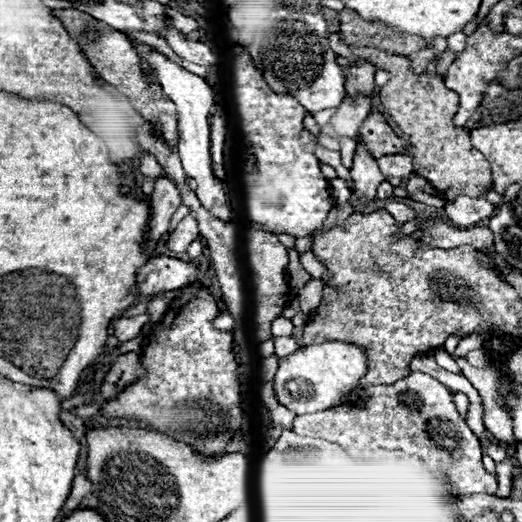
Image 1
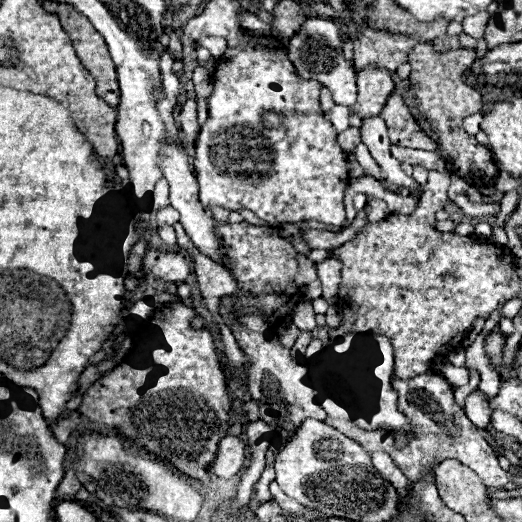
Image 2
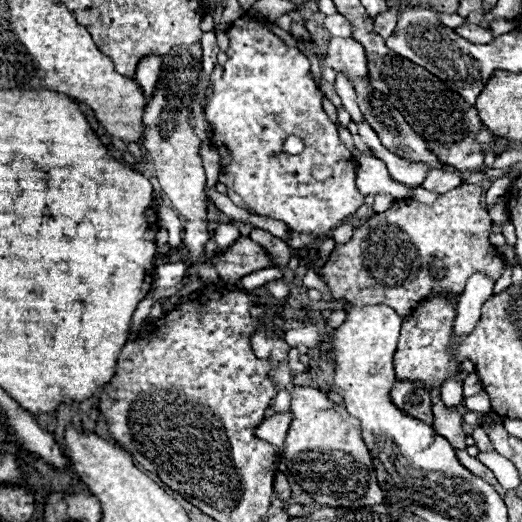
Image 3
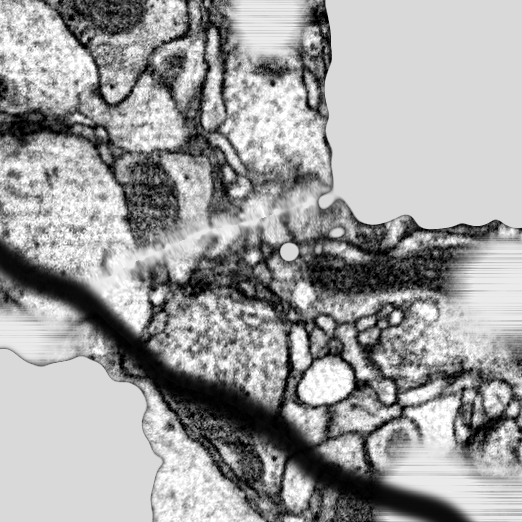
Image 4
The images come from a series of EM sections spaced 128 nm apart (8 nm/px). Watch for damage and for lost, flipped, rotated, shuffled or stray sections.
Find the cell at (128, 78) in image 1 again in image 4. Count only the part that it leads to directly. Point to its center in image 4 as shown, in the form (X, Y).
(117, 1)

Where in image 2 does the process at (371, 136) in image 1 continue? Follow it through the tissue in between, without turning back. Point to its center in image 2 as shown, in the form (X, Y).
(403, 126)

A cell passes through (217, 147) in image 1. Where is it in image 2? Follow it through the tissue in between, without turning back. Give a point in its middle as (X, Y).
(188, 118)

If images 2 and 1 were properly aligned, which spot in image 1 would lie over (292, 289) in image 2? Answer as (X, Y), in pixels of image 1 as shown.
(267, 290)

